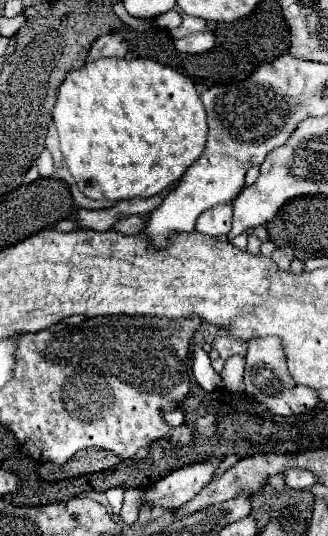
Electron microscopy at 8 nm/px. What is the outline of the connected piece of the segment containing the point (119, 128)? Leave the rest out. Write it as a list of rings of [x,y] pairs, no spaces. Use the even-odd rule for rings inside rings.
[[[100,58],[72,70],[58,88],[52,120],[60,136],[60,152],[80,192],[92,200],[150,198],[176,182],[204,152],[206,110],[194,82],[148,58]]]

